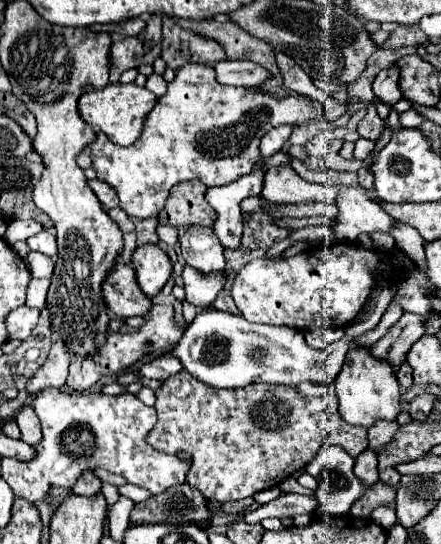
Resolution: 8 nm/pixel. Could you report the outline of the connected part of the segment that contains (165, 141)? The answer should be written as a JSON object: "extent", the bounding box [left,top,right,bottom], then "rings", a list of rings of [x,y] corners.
{"extent":[89,65,325,219],"rings":[[[185,65],[169,83],[165,97],[161,97],[149,113],[145,129],[133,145],[119,147],[99,133],[89,149],[97,179],[117,191],[119,205],[127,215],[145,219],[159,215],[173,185],[199,179],[207,187],[219,187],[235,181],[251,173],[261,161],[259,141],[267,131],[283,123],[309,123],[323,115],[325,107],[315,109],[297,97],[277,101],[255,87],[225,87],[215,81],[213,67]]]}

